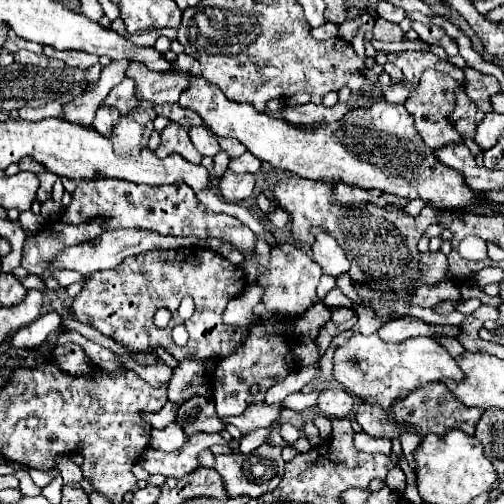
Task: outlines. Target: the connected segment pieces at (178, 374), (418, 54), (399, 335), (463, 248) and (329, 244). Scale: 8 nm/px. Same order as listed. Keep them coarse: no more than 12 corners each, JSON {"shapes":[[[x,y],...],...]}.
{"shapes":[[[178,363],[168,399],[184,403],[210,395],[204,363]],[[376,51],[376,63],[402,69],[408,85],[418,85],[424,69],[434,69],[434,53]],[[416,317],[386,323],[384,341],[404,341],[416,335],[454,337],[458,327],[428,325]],[[466,237],[458,253],[466,261],[486,259],[486,241]],[[328,233],[312,245],[312,259],[326,275],[350,271],[350,261]]]}

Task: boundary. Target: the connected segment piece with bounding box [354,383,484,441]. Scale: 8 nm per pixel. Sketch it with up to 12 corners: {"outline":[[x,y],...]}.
{"outline":[[442,383],[400,395],[388,409],[356,403],[372,437],[420,439],[450,429],[474,435],[484,411],[464,407]]}

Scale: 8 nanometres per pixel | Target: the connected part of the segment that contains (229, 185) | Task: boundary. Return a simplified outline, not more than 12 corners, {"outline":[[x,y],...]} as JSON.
{"outline":[[226,171],[218,183],[228,203],[246,201],[254,175]]}

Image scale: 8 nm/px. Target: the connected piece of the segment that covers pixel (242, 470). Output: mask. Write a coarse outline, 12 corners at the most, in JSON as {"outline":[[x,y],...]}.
{"outline":[[282,447],[216,455],[230,497],[260,497],[284,477]]}

